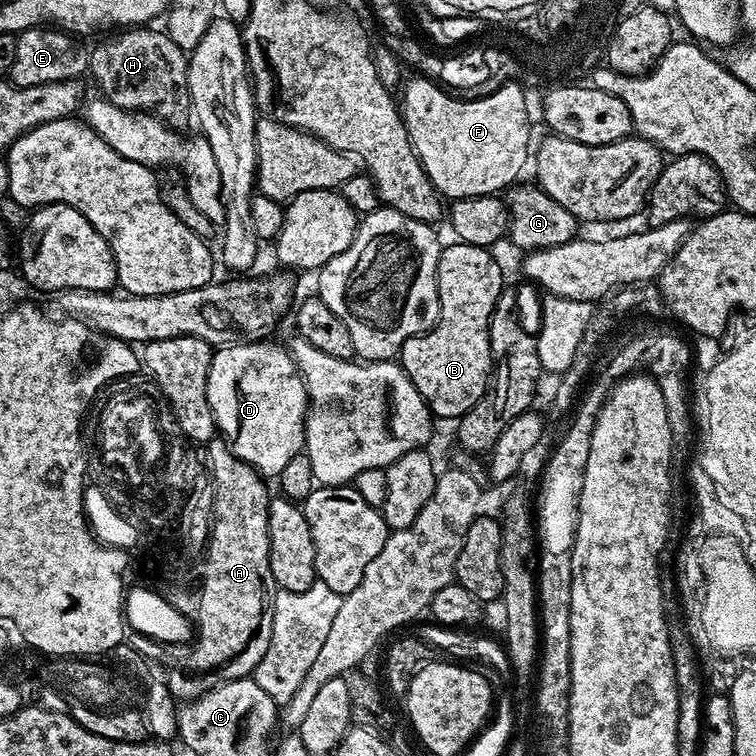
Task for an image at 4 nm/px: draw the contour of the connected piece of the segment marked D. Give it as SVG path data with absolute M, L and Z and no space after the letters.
M237 342L227 346L220 346L213 351L212 361L210 362L210 374L206 378L206 398L210 402L210 410L216 419L216 427L219 435L227 440L232 452L242 462L246 462L255 472L260 473L265 478L279 477L282 466L290 462L290 458L301 455L304 452L304 425L308 419L308 391L304 385L304 379L301 378L296 364L292 361L292 353L287 347L280 344L268 344L269 342Z

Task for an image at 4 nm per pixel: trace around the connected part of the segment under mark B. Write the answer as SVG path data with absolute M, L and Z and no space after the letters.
M452 242L449 248L448 245L441 247L436 271L440 316L429 332L410 338L400 347L398 363L410 382L414 382L418 394L422 394L422 398L428 403L433 417L445 416L446 419L455 421L466 415L490 387L490 377L494 369L488 327L492 311L500 297L500 290L506 284L503 274L500 273L500 264L492 254L487 248L459 242Z

